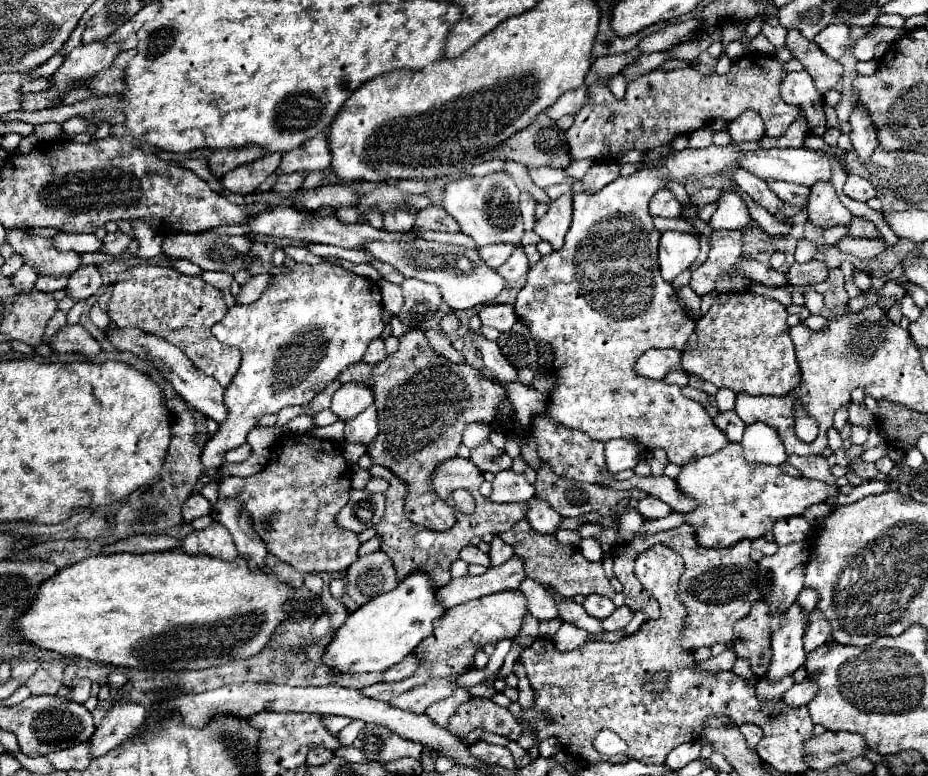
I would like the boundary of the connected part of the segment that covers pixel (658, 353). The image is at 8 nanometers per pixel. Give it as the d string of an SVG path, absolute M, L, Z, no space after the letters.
M649 350L637 360L635 370L641 376L655 378L655 380L663 380L673 370L685 372L681 368L681 352L679 350Z

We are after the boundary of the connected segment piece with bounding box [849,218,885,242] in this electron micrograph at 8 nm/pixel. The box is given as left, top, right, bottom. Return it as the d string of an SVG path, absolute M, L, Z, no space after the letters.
M859 218L853 220L853 226L849 228L849 236L853 236L853 238L869 238L869 240L885 242L883 236L881 236L881 232L875 228L875 224L865 222L865 220L859 220Z

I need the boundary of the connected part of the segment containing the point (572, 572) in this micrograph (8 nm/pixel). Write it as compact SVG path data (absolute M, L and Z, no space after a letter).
M527 520L517 522L509 532L499 534L507 544L513 544L515 554L525 558L525 574L531 576L535 582L539 584L547 584L553 586L561 596L589 596L589 594L599 594L605 596L609 600L615 598L615 590L611 588L605 572L603 572L603 562L589 562L579 548L571 548L571 546L559 546L555 536L551 534L539 534L531 528L531 524Z

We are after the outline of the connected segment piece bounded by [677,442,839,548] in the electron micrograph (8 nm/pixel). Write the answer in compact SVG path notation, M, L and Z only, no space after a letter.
M729 442L713 456L703 456L693 464L681 466L677 484L697 500L697 510L687 514L687 524L695 528L699 544L715 548L729 546L743 538L755 540L773 528L773 522L787 516L799 516L811 504L825 502L839 494L837 486L821 480L791 478L777 466L751 466L743 458L741 444Z

